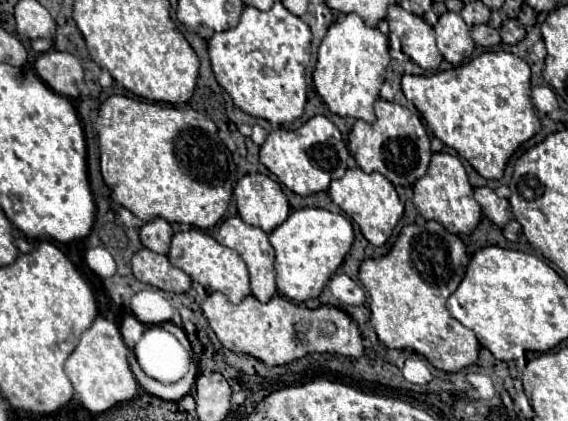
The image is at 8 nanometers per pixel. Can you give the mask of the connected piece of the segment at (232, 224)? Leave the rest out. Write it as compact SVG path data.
M239 215L235 217L229 217L223 221L223 225L219 227L217 231L217 237L215 237L221 245L233 249L239 253L239 257L245 261L249 273L251 273L251 293L259 299L259 301L269 301L273 295L277 295L277 287L275 287L275 269L273 269L273 263L275 263L275 251L269 243L269 235L261 229L261 227L253 227L253 225L247 225Z

